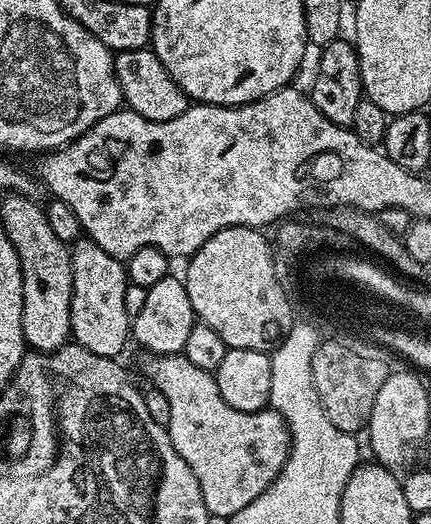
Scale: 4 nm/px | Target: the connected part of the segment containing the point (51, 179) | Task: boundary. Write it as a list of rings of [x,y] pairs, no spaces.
[[[194,103],[183,114],[179,114],[171,124],[167,122],[155,122],[143,118],[139,114],[128,110],[118,110],[107,114],[107,118],[103,118],[99,122],[95,122],[95,126],[91,126],[79,138],[75,138],[70,144],[66,144],[64,148],[50,150],[40,157],[41,160],[41,180],[49,187],[49,196],[54,200],[62,200],[67,202],[67,206],[71,206],[71,210],[75,210],[75,218],[79,218],[81,223],[81,231],[88,239],[94,240],[100,248],[107,250],[107,254],[111,254],[122,262],[128,261],[131,254],[135,254],[135,250],[140,248],[157,248],[170,258],[176,256],[192,257],[203,246],[203,242],[207,242],[207,238],[211,238],[220,228],[256,228],[264,229],[264,224],[276,225],[278,222],[286,219],[287,212],[294,213],[298,211],[297,200],[299,200],[299,186],[287,188],[287,180],[273,180],[271,174],[261,174],[261,180],[249,180],[249,178],[239,178],[233,176],[233,172],[217,172],[217,170],[205,170],[203,166],[197,168],[197,164],[187,164],[187,146],[193,144],[193,114],[199,112],[222,112],[226,105],[224,104],[198,104]]]

